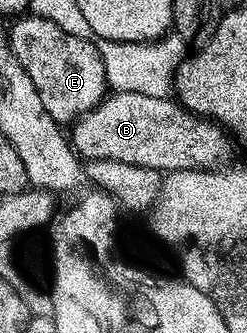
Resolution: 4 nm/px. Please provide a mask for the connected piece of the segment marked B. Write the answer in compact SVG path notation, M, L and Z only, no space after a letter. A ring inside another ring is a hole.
M135 91L111 93L74 123L69 142L75 154L87 161L111 159L170 173L214 170L223 157L224 130L213 121L191 114L171 97L157 98Z

